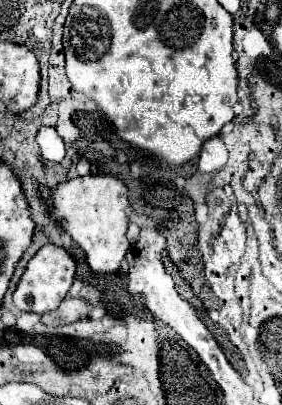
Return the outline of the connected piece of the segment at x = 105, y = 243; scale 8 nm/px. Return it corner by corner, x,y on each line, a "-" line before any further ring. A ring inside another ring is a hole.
77,176
65,184
59,184
55,190
39,188
45,200
51,202
51,216
59,226
65,226
65,232
85,250
87,262
93,272
109,274
117,272
121,260
129,250
127,232
127,186
117,176

